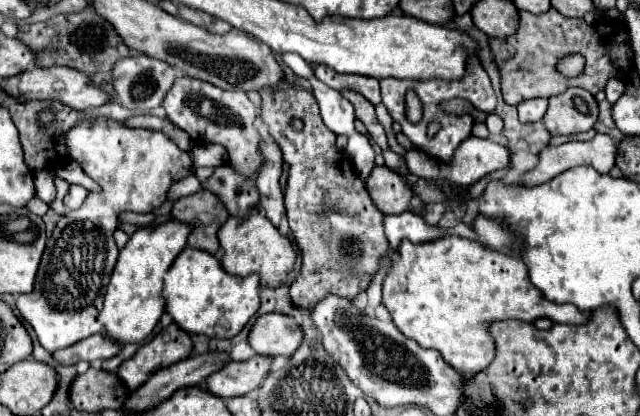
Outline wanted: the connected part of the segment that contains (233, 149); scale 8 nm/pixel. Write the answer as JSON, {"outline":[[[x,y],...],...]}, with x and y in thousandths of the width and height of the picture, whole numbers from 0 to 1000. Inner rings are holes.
{"outline":[[[275,188],[253,255],[266,293],[284,308],[300,332],[300,341],[347,346],[356,361],[359,399],[375,418],[394,423],[406,394],[413,394],[413,375],[406,365],[406,322],[397,303],[400,260],[381,221],[356,221],[306,188]]]}

